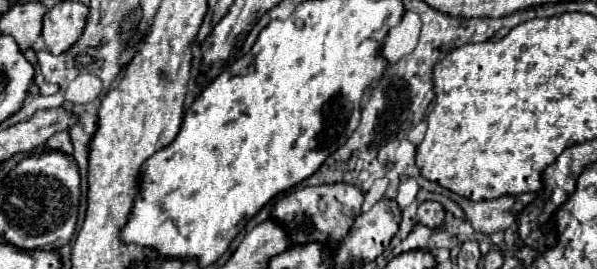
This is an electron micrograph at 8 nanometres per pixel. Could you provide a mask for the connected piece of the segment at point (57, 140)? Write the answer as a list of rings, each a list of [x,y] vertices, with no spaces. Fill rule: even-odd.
[[[61,131],[61,133],[55,133],[49,141],[47,141],[47,147],[49,149],[57,149],[57,151],[63,151],[67,155],[73,153],[73,145],[71,145],[71,137],[67,131]]]

